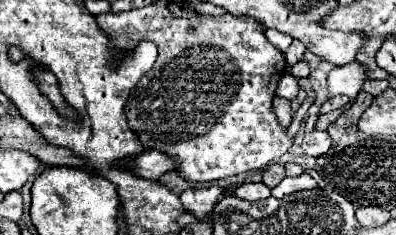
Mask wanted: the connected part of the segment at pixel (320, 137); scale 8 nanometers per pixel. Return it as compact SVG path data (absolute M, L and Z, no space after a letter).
M312 130L302 140L302 150L308 156L316 156L318 158L328 148L330 148L330 136L328 136L328 132L322 132L322 130Z

